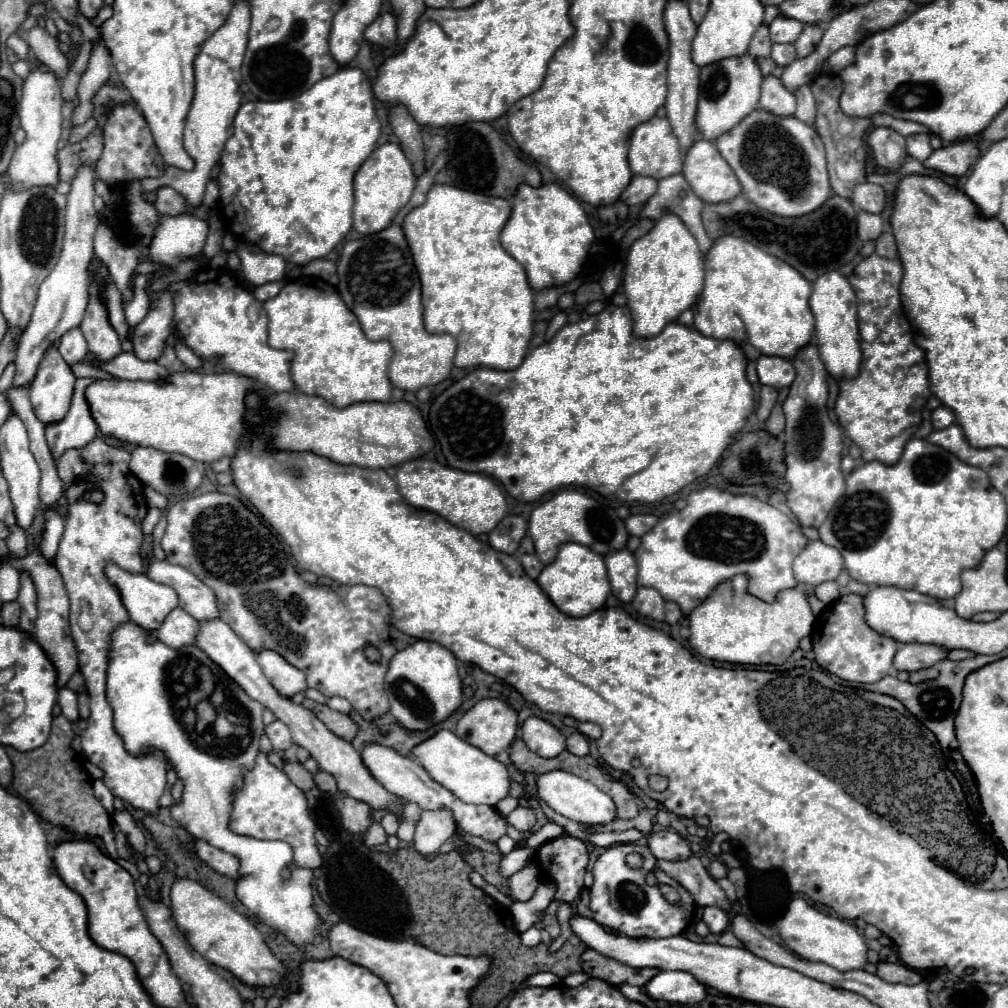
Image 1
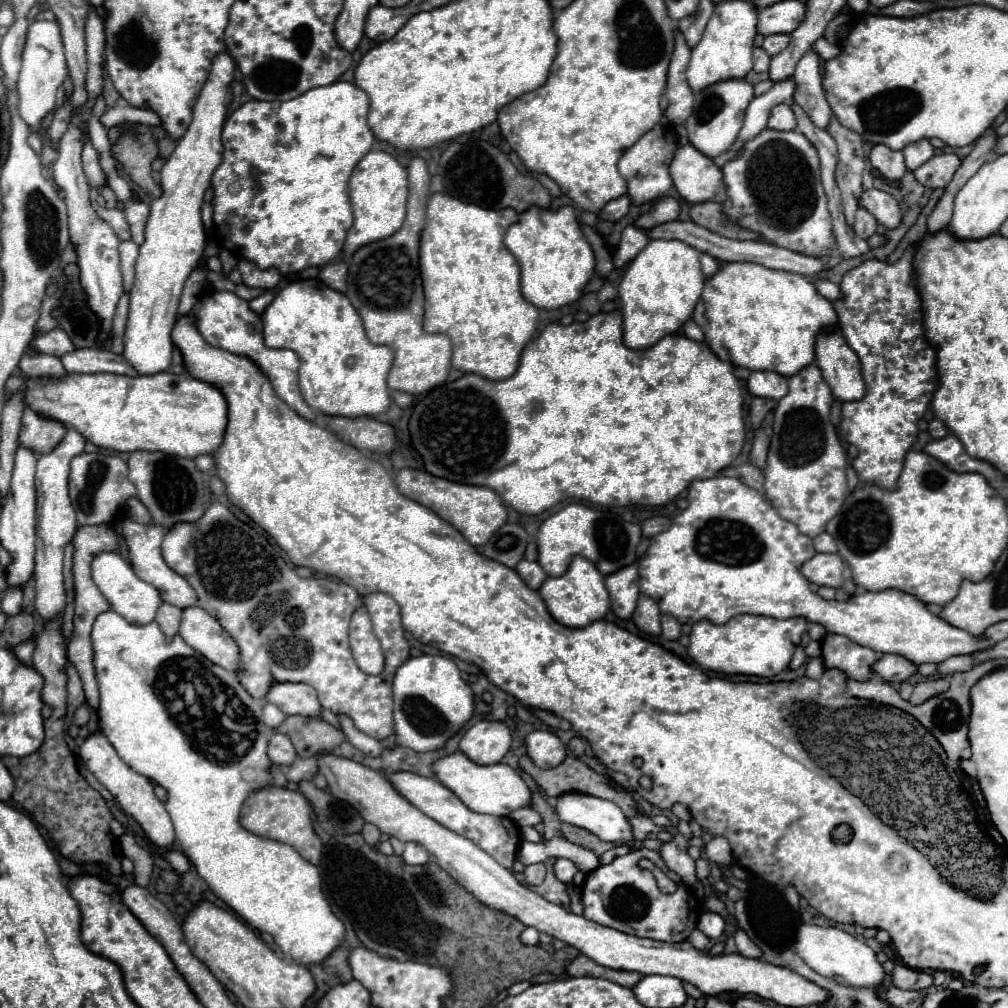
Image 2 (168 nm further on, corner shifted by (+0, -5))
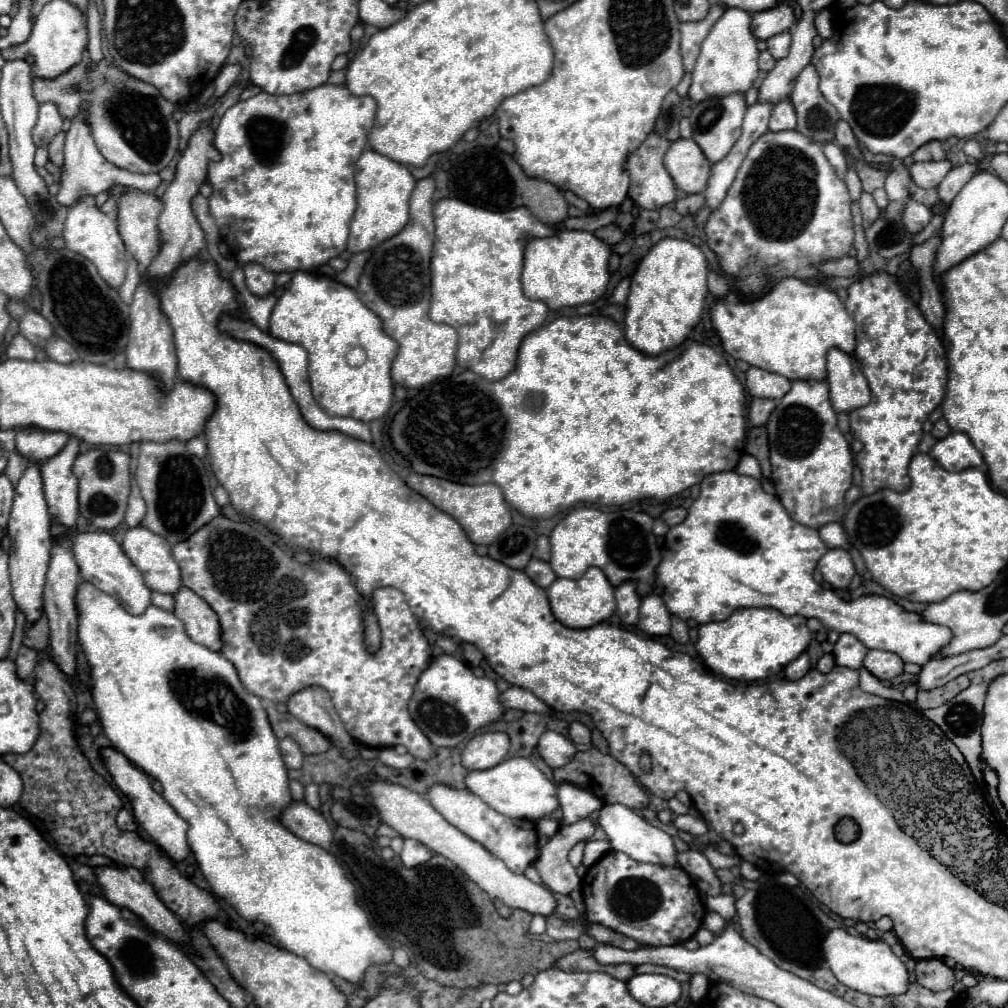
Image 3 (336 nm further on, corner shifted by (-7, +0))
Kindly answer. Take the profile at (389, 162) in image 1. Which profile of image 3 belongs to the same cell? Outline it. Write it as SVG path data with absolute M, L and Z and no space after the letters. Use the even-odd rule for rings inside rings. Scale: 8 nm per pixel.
M365 150L355 164L355 184L357 184L357 210L351 220L349 252L369 250L383 240L389 240L405 228L409 222L409 196L415 188L415 178L407 166L377 154L375 150Z

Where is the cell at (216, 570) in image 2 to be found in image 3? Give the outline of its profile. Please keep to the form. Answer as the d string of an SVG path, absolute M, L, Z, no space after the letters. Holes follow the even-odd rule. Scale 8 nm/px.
M217 516L211 524L205 524L189 540L175 544L171 552L177 564L181 564L183 584L201 596L219 616L221 654L237 668L239 680L249 692L255 692L255 696L265 700L287 702L291 694L303 688L321 686L329 692L347 732L359 744L369 748L401 744L419 760L435 756L435 746L423 736L407 710L413 688L431 662L431 646L403 592L397 588L377 588L369 598L367 606L377 616L381 628L381 648L369 652L363 642L361 594L345 568L335 560L315 560L313 570L307 564L295 562L253 526L233 522L225 516Z

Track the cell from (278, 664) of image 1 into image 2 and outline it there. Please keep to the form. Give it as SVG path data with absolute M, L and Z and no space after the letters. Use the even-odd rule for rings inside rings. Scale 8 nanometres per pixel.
M274 681L266 693L266 701L278 705L286 715L320 715L316 691L306 683Z

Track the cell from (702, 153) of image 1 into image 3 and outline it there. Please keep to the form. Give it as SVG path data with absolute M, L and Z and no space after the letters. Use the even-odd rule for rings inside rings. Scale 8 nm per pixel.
M679 138L671 142L669 150L665 152L663 164L677 188L685 194L699 194L705 190L711 172L711 162L703 156L695 140Z

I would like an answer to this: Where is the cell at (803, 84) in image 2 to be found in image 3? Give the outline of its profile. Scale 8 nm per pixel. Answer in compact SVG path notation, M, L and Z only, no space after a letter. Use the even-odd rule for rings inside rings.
M809 64L797 76L795 88L791 94L791 104L797 112L797 132L815 140L819 144L827 144L835 140L835 124L839 120L837 110L823 98L819 92L819 76L817 70Z

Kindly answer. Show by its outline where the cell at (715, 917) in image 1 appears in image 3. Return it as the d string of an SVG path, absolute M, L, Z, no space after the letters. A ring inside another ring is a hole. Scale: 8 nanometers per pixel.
M707 912L705 914L705 920L703 920L703 928L707 928L709 932L713 932L713 934L719 934L719 932L723 932L723 928L725 928L725 920L719 916L719 914L715 914L715 912Z

